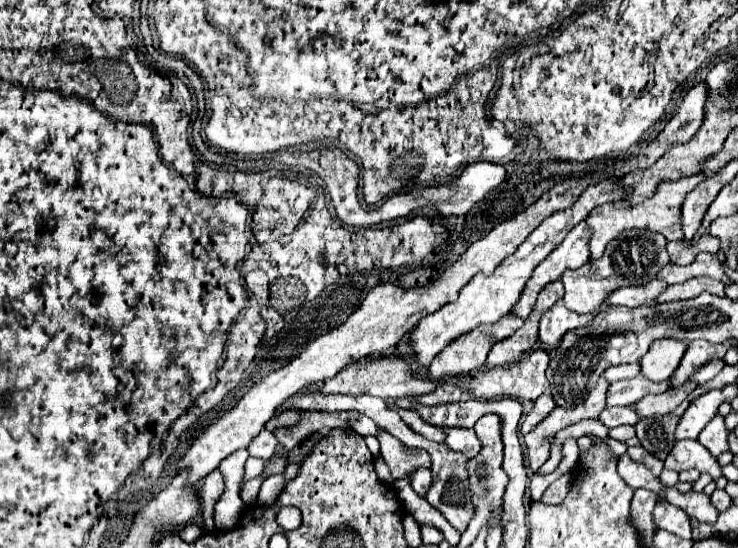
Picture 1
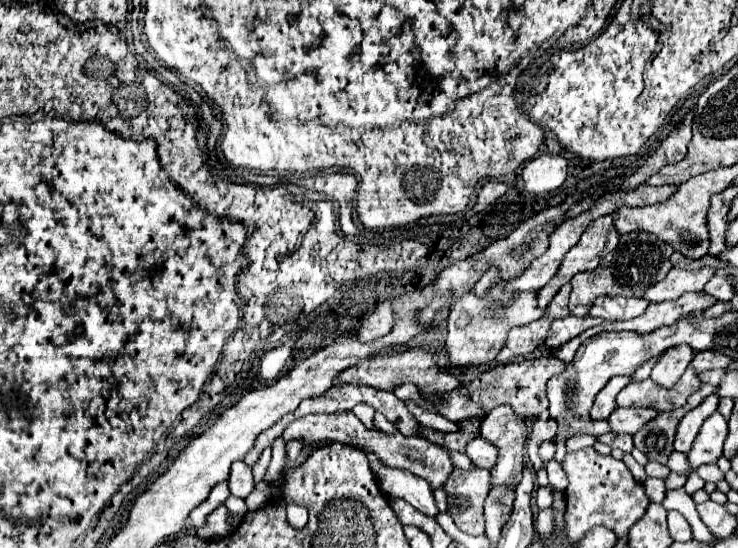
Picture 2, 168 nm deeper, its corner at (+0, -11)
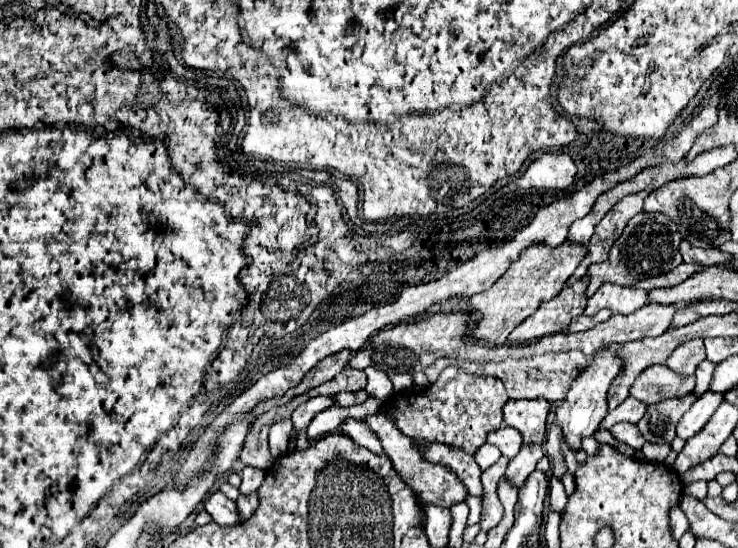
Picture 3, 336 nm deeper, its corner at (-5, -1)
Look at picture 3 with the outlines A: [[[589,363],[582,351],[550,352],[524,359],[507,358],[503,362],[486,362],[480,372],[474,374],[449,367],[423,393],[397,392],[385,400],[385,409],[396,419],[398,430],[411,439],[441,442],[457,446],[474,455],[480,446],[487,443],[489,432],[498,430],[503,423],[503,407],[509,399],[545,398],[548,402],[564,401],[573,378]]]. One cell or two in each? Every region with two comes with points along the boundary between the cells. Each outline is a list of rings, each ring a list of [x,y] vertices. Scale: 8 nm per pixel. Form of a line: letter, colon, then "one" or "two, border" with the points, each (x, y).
A: two, border (478, 374), (497, 377), (509, 398)

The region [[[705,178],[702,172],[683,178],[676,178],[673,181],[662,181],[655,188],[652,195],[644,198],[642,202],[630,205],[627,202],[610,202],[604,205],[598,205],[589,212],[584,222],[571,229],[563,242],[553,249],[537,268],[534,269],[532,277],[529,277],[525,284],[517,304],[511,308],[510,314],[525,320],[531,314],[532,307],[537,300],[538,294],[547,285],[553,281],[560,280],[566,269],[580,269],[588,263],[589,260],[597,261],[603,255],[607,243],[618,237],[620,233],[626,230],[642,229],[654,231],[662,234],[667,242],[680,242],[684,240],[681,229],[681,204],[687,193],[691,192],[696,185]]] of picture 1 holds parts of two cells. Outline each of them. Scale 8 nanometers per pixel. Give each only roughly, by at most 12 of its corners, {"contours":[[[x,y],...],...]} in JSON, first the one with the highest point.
{"contours":[[[704,174],[662,181],[633,205],[594,207],[584,219],[592,229],[589,260],[626,230],[684,240],[681,204]],[[571,229],[525,284],[510,314],[525,320],[538,294],[589,262],[592,234]]]}

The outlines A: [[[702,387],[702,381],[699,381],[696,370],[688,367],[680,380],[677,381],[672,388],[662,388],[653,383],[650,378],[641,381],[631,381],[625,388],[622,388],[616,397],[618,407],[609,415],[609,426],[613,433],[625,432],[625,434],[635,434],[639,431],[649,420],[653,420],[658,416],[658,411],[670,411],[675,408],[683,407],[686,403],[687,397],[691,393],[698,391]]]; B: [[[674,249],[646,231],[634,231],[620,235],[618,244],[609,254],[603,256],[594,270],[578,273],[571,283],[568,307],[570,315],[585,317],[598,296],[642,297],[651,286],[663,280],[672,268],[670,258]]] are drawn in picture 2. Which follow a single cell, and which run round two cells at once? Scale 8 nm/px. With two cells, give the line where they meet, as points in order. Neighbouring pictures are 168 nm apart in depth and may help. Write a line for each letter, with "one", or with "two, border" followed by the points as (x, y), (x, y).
A: two, border (618, 407), (652, 407), (657, 411)
B: one

